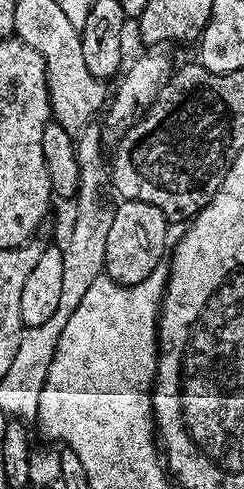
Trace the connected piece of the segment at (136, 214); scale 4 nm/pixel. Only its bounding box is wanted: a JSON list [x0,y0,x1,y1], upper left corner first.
[104,199,170,285]

